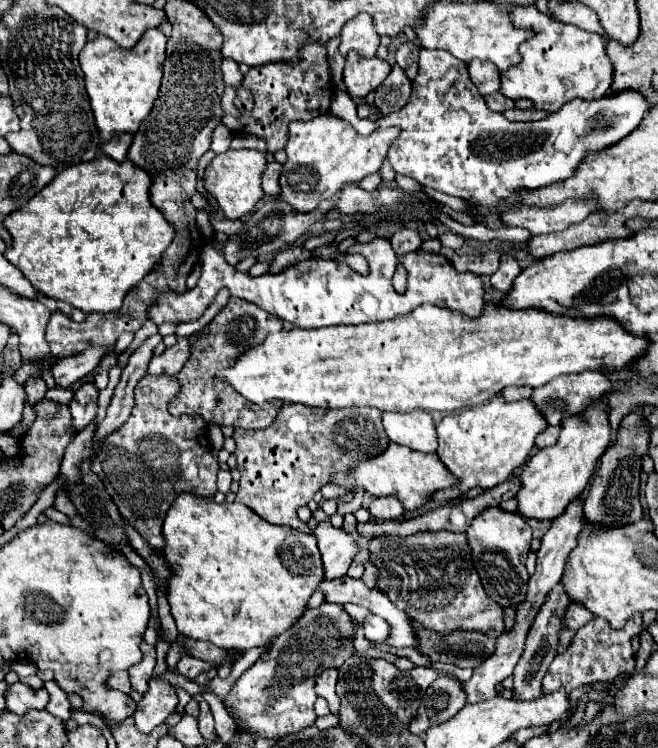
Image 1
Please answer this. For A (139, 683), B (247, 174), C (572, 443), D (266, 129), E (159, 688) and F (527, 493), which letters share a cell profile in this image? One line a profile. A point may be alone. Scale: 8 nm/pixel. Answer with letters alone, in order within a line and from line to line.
A
B
C F
D
E

